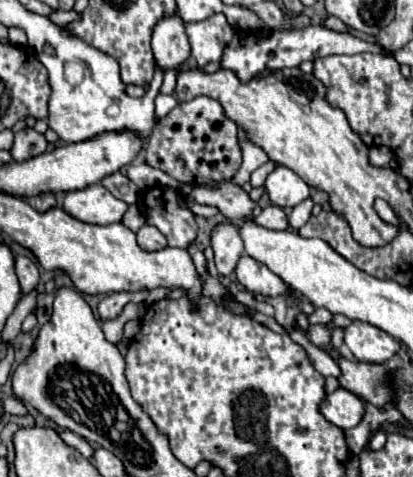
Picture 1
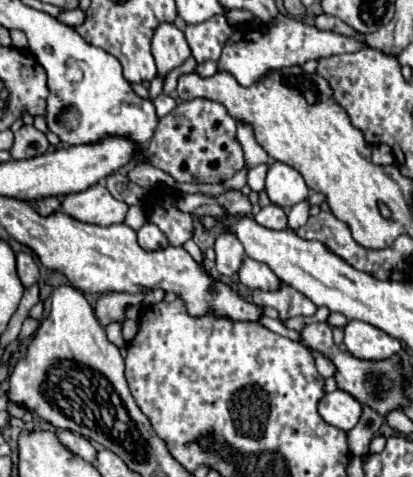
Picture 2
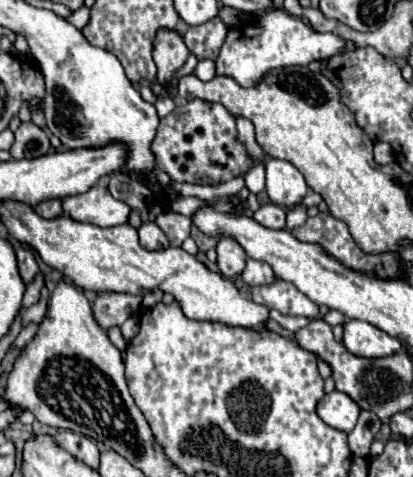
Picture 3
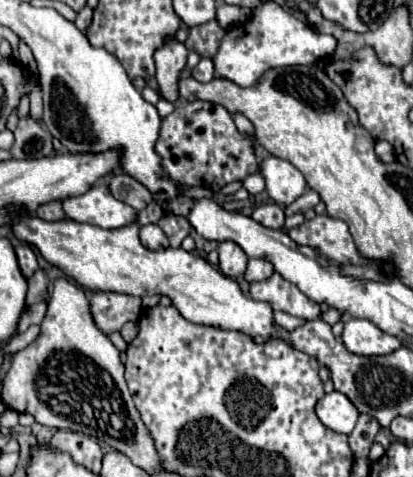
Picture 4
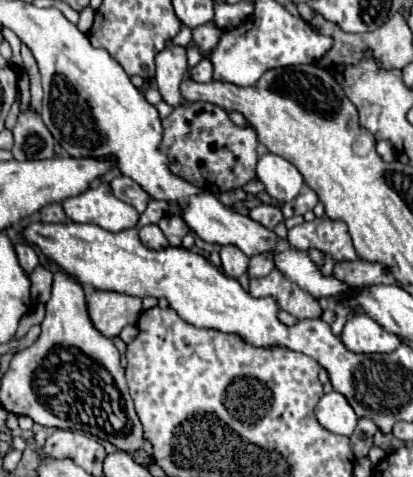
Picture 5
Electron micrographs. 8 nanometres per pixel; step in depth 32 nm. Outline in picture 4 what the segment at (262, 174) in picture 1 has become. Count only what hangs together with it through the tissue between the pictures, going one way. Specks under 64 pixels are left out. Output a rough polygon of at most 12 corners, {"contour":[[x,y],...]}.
{"contour":[[260,170],[244,180],[244,188],[250,194],[264,190],[264,178]]}

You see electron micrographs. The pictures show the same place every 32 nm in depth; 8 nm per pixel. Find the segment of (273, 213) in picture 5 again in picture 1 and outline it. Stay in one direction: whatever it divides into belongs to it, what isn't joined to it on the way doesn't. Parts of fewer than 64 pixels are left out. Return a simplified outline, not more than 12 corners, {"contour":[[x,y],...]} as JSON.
{"contour":[[274,204],[264,208],[254,222],[268,230],[286,230],[288,218]]}

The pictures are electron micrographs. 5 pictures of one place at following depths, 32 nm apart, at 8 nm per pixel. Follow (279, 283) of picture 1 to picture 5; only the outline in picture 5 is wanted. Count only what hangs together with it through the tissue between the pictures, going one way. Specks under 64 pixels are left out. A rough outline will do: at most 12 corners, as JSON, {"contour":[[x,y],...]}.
{"contour":[[268,254],[250,258],[248,278],[268,276],[274,262]]}

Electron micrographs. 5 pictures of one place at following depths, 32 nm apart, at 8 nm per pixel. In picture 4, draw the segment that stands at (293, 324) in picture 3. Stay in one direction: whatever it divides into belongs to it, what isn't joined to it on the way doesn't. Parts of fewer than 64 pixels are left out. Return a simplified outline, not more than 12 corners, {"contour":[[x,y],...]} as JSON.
{"contour":[[274,312],[276,320],[282,328],[288,330],[306,324],[302,318],[294,318],[286,312]]}

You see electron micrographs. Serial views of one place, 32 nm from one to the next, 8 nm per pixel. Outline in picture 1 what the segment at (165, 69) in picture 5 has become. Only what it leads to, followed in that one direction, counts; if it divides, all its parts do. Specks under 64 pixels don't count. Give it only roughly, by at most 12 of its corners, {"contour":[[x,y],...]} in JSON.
{"contour":[[178,12],[160,18],[152,34],[156,62],[168,70],[190,56]]}

